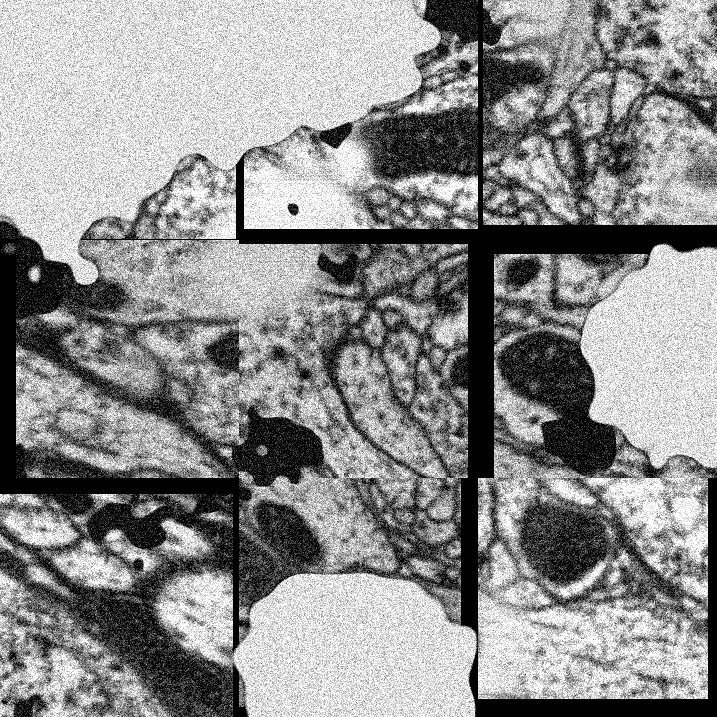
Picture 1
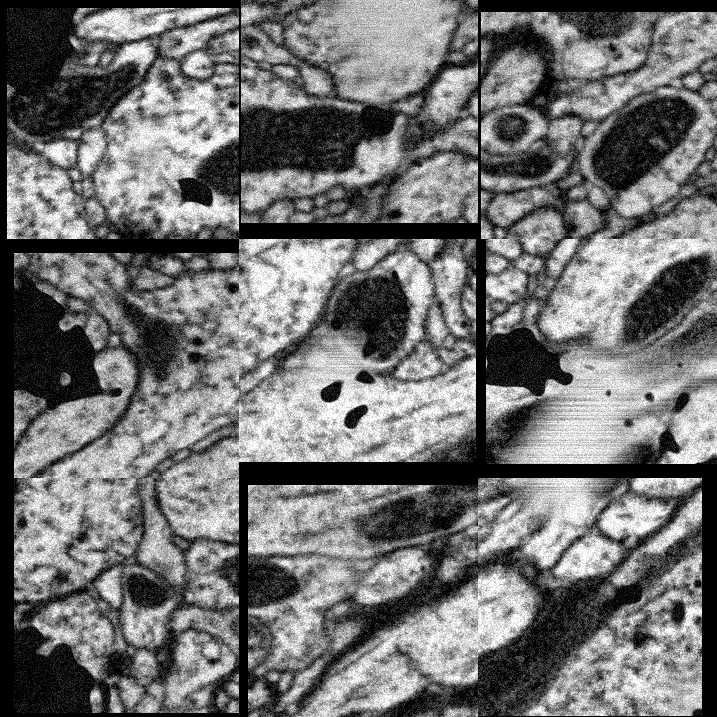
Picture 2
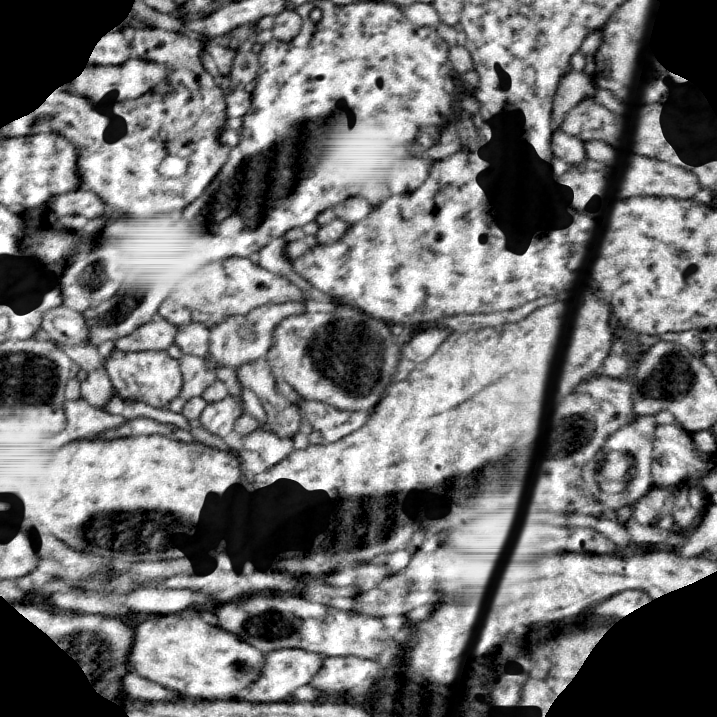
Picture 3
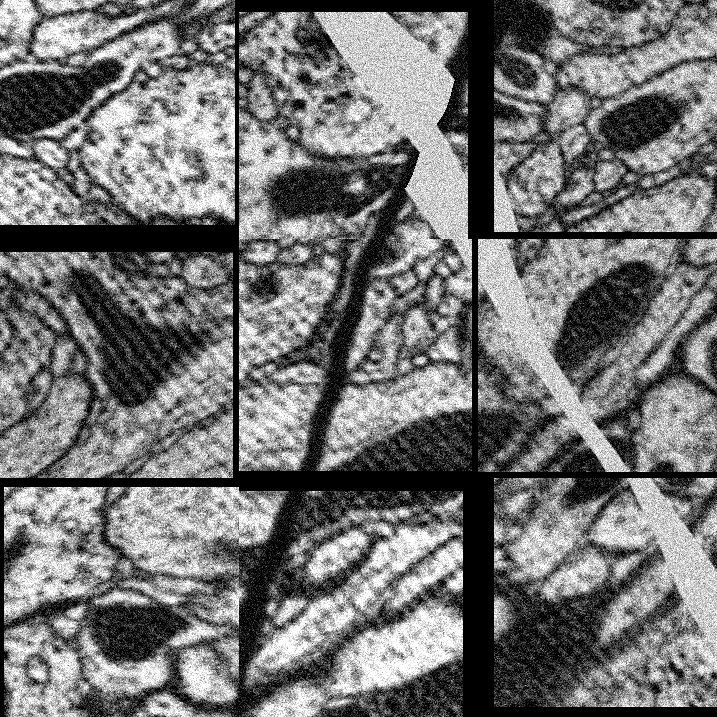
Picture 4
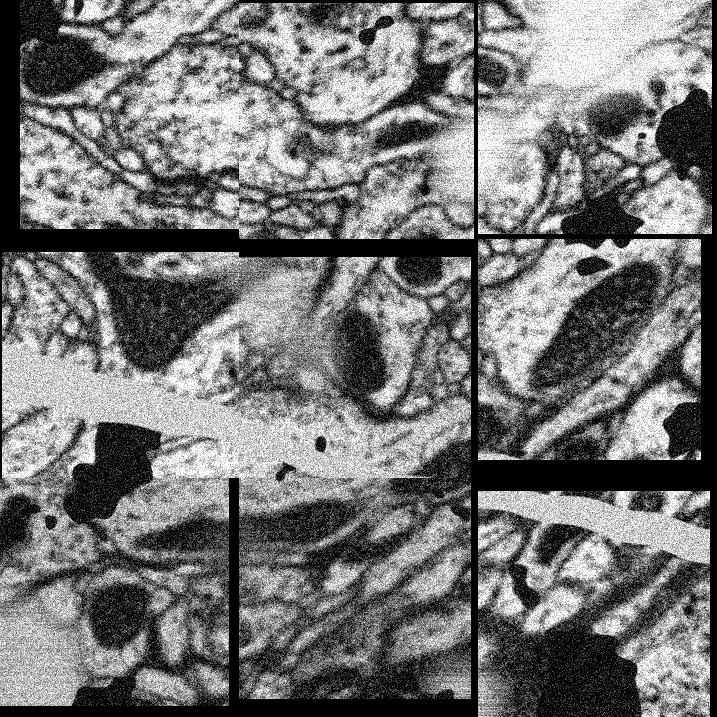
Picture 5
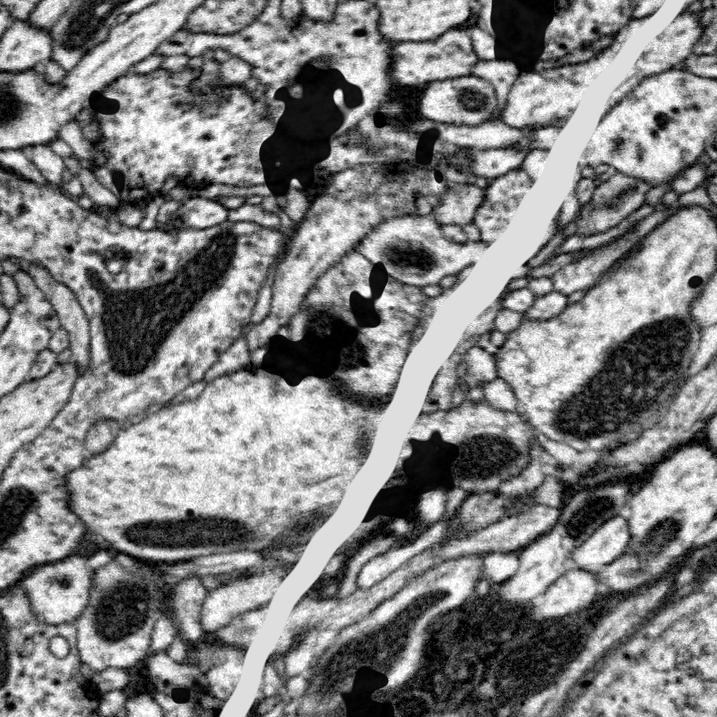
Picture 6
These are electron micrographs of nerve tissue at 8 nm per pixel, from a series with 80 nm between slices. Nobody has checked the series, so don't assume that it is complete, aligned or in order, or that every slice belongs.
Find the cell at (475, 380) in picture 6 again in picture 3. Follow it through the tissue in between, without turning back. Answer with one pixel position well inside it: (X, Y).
(282, 418)

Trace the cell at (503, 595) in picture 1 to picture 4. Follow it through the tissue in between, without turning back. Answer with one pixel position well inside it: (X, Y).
(381, 367)

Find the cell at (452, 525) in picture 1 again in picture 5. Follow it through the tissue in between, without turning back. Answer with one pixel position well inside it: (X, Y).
(500, 269)

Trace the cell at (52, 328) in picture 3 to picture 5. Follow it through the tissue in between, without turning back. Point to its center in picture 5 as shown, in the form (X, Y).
(540, 114)

